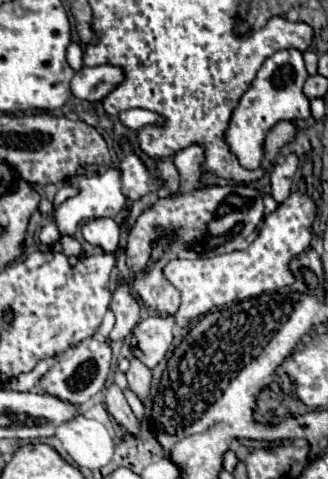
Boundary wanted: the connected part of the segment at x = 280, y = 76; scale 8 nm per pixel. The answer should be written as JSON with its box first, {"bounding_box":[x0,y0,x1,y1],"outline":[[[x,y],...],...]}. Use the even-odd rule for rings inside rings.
{"bounding_box":[225,48,311,170],"outline":[[[295,48],[279,50],[263,62],[253,84],[239,100],[239,106],[233,110],[229,128],[225,132],[225,142],[231,148],[231,152],[237,156],[243,168],[255,170],[261,166],[263,156],[265,156],[265,150],[263,150],[265,136],[275,124],[279,124],[281,120],[289,120],[289,122],[307,120],[311,116],[309,98],[303,96],[303,84],[307,76],[309,74],[305,70],[303,54]]]}

